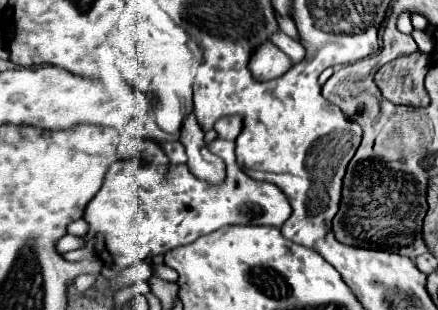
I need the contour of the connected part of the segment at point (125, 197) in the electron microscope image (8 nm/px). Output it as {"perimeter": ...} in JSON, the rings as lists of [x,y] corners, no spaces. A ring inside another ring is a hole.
{"perimeter":[[[215,138],[207,144],[211,154],[223,158],[227,166],[225,180],[209,184],[197,178],[187,164],[169,164],[165,174],[149,168],[149,162],[141,156],[131,160],[113,162],[105,174],[103,188],[85,208],[85,222],[93,236],[99,258],[115,270],[127,268],[135,262],[165,254],[167,250],[183,244],[191,244],[203,234],[209,234],[221,226],[263,224],[279,228],[291,216],[291,204],[279,186],[249,178],[235,160],[235,142]],[[143,192],[155,192],[155,204],[149,206],[141,198]]]}

